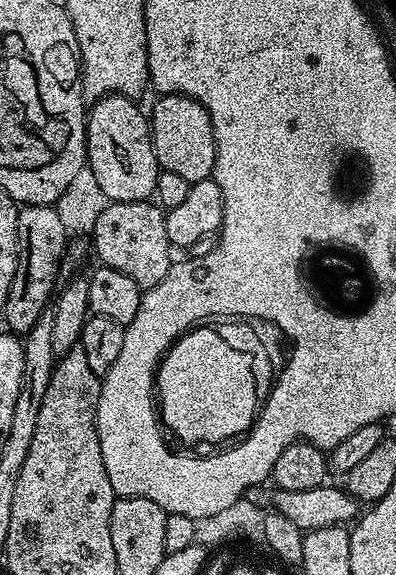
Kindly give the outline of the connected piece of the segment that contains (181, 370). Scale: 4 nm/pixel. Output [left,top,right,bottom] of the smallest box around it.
[149,312,267,444]

